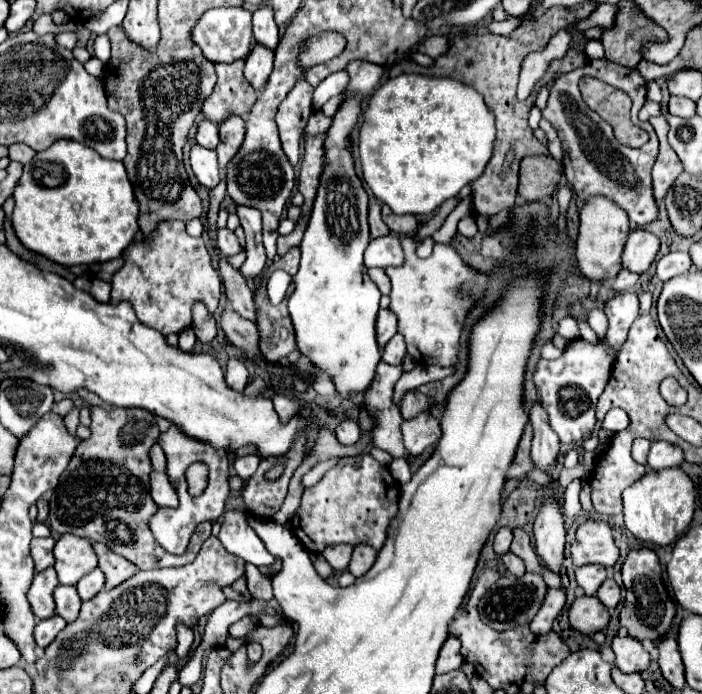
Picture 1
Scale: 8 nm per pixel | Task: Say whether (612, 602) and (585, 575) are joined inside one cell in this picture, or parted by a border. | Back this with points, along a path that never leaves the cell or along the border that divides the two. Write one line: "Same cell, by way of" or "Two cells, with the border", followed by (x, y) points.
Two cells, with the border (595, 595), (595, 593), (600, 589), (600, 586), (604, 583), (604, 580), (607, 580), (607, 577), (611, 576)

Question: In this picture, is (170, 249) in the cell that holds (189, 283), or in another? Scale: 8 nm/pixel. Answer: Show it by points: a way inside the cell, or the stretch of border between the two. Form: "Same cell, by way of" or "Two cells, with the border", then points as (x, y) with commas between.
Same cell, by way of (187, 266)

